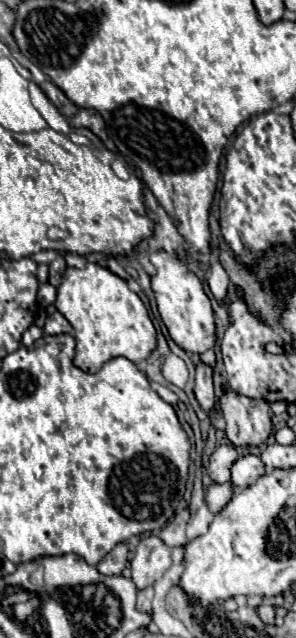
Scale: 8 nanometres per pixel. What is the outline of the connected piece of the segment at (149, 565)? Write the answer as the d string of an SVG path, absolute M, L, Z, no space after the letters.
M154 534L140 540L132 560L132 582L138 590L148 588L172 566L172 550Z

